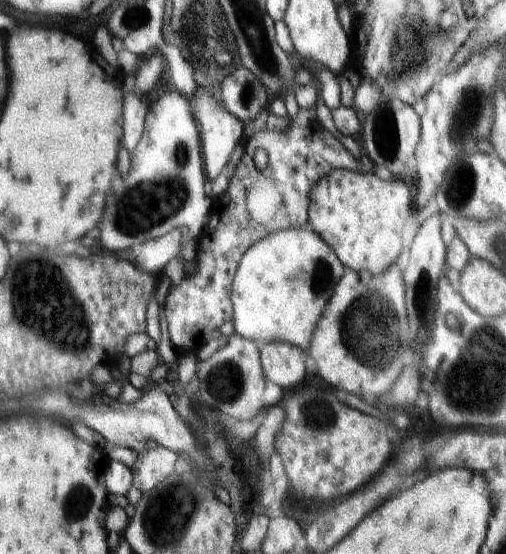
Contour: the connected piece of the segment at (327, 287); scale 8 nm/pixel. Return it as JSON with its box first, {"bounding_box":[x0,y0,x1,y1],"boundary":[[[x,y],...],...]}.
{"bounding_box":[231,227,344,354],"boundary":[[[310,227],[266,235],[246,250],[235,272],[231,288],[233,332],[259,345],[274,341],[290,343],[308,354],[312,335],[343,272],[344,265],[336,253]]]}

